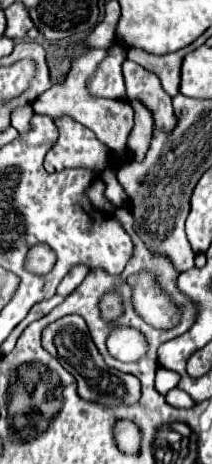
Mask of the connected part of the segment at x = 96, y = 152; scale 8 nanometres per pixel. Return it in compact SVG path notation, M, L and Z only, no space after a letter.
M69 117L53 121L59 129L59 141L45 157L45 169L49 173L77 167L103 171L109 166L110 151L92 131L87 131L81 123Z

